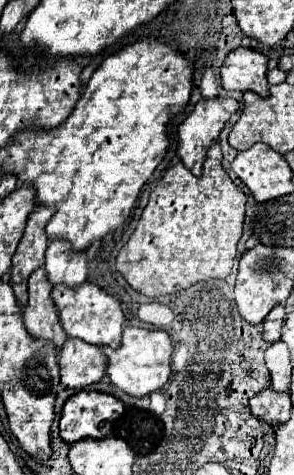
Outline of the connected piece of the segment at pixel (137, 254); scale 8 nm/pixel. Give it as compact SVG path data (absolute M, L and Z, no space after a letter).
M214 142L200 178L180 162L164 172L150 194L134 234L120 250L116 268L134 290L148 298L174 294L196 282L226 278L242 236L244 210L246 194L224 172L220 144Z

